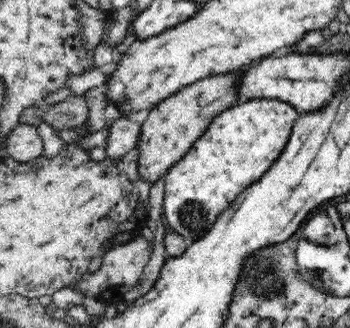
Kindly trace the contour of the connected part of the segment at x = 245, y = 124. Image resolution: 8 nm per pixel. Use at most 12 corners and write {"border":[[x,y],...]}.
{"border":[[272,99],[219,113],[163,176],[188,246],[286,149]]}

